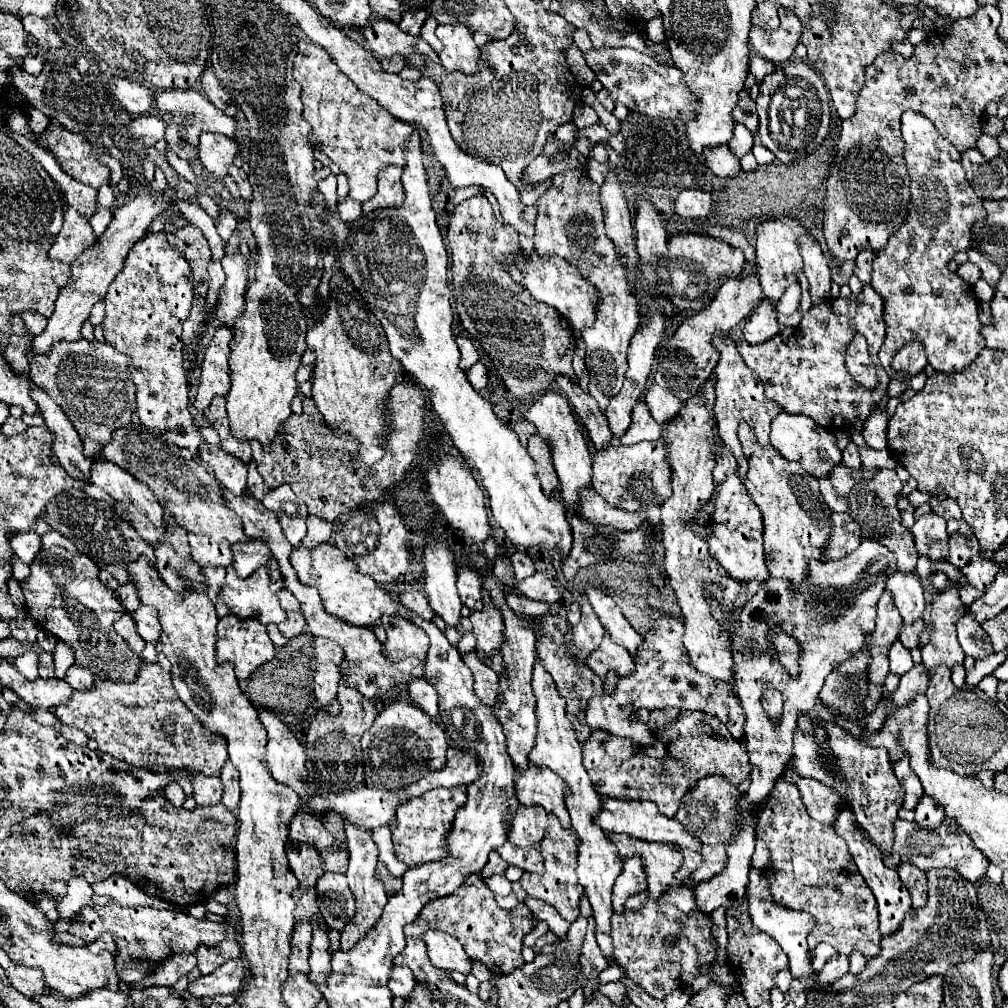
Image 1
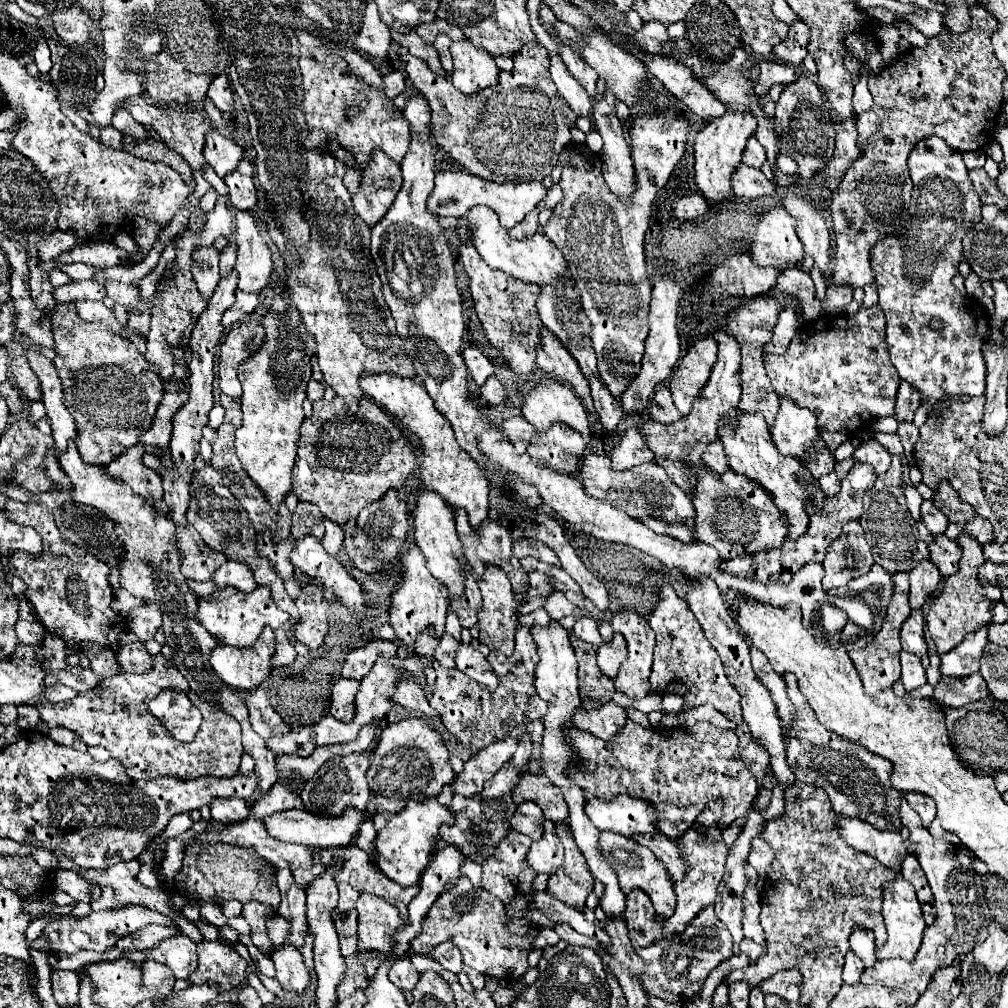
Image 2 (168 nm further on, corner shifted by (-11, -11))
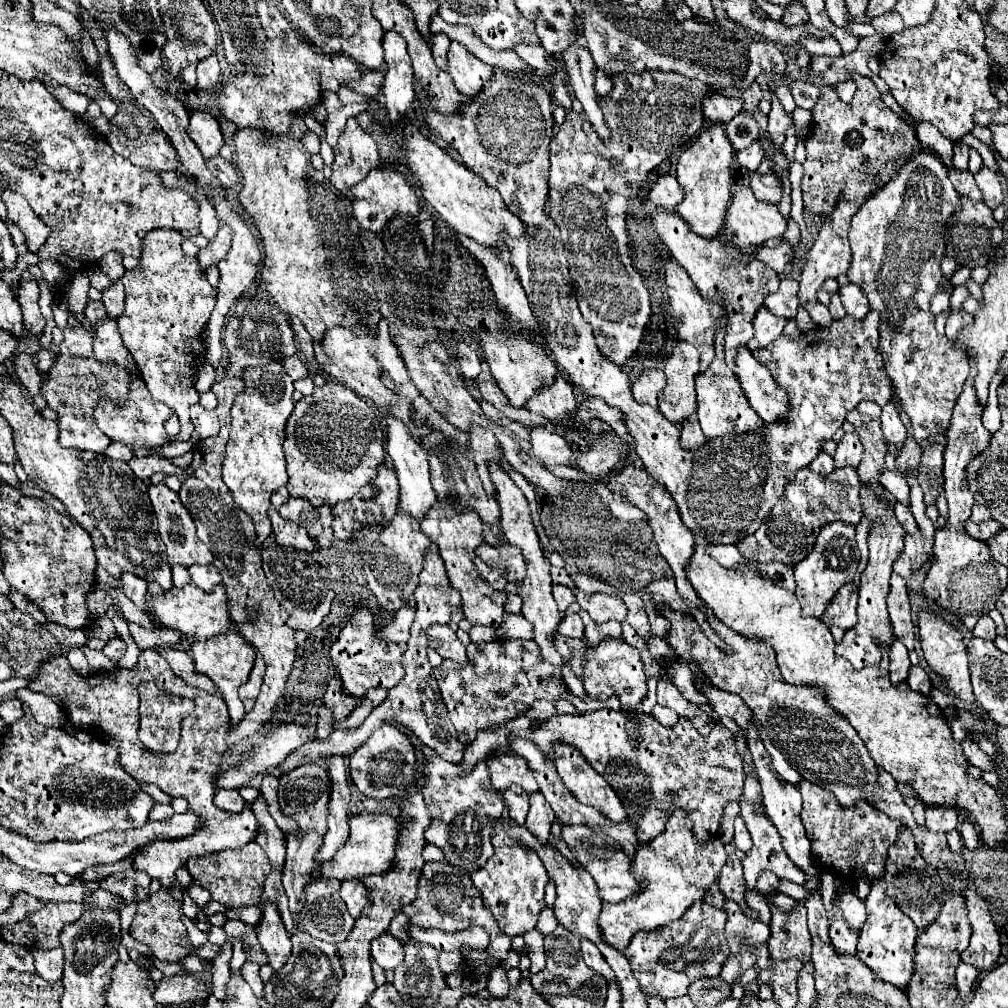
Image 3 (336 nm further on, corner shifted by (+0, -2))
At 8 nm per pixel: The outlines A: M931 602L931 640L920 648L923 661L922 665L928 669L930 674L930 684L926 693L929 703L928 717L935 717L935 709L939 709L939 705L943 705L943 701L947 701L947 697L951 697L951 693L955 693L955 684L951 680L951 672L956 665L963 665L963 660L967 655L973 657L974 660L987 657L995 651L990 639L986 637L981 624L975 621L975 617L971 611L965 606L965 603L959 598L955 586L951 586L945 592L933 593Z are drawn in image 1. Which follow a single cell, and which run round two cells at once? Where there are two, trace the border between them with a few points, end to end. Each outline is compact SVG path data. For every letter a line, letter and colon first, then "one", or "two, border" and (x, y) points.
A: two, border (966, 607), (955, 624), (957, 640), (966, 655)

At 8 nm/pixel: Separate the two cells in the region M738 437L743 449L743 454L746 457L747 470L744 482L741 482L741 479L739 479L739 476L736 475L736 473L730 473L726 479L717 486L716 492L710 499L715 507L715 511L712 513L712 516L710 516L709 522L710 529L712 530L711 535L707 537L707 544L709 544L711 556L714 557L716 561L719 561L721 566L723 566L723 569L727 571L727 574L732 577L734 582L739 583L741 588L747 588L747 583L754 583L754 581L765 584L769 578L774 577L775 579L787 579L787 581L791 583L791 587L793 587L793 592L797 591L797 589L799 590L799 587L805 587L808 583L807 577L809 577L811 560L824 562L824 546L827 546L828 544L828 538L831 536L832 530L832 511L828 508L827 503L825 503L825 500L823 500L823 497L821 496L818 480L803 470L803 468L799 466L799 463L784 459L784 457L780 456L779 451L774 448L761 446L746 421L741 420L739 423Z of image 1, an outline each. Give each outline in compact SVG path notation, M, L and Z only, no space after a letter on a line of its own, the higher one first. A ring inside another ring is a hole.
M746 421L738 427L739 442L746 457L744 488L762 513L764 560L771 578L787 579L793 592L807 585L811 560L824 562L824 546L831 536L831 509L823 500L818 480L799 463L787 461L779 451L761 446Z
M730 473L716 488L710 501L714 504L715 511L710 516L711 535L707 537L711 556L719 561L727 574L741 588L747 588L747 583L760 582L765 584L769 574L764 560L763 548L763 519L759 507L748 496L744 482L741 482L736 473Z

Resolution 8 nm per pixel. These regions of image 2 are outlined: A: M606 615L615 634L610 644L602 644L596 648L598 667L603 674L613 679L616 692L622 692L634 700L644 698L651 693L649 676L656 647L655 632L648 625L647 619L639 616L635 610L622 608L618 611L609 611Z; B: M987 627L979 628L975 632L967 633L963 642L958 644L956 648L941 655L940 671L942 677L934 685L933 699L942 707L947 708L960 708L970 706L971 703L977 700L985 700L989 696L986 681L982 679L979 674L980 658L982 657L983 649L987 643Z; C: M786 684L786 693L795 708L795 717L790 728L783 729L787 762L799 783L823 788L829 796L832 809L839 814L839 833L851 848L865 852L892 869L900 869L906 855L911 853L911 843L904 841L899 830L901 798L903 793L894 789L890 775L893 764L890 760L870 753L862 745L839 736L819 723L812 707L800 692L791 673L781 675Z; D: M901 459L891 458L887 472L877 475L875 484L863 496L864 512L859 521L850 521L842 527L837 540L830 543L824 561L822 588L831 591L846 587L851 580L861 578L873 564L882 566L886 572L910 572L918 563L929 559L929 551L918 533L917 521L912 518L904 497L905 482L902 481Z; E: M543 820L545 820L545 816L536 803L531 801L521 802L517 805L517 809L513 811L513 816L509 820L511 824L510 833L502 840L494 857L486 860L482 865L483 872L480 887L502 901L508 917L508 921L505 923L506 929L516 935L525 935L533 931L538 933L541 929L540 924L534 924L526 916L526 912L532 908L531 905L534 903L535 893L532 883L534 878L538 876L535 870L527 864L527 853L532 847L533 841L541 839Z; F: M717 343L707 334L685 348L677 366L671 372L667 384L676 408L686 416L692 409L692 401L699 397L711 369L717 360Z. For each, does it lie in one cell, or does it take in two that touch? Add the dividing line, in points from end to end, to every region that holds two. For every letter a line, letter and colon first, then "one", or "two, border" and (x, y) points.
A: two, border (615, 633), (618, 632), (625, 640), (626, 656), (619, 664), (614, 678)
B: two, border (978, 672), (974, 671), (967, 676), (963, 675), (953, 678), (942, 676)
C: two, border (839, 816), (856, 817), (867, 821), (878, 830), (898, 832)
D: two, border (859, 521), (871, 552), (871, 558), (875, 563)
E: two, border (511, 829), (527, 835), (532, 841)
F: one

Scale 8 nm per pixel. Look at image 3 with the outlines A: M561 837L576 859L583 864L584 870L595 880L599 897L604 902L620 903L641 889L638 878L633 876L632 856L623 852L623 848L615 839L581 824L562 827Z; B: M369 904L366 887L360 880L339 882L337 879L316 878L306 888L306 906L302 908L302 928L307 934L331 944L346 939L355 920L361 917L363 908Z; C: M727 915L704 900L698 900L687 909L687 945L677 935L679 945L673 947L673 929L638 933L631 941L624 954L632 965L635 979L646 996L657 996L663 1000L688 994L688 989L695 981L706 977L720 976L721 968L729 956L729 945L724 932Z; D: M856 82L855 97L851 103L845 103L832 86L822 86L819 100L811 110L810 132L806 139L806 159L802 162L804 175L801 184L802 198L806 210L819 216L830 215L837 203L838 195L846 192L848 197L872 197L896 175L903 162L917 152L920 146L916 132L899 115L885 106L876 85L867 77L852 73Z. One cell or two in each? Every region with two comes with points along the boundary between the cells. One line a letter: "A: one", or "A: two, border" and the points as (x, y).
A: one
B: two, border (341, 882), (338, 888), (338, 895), (344, 903), (347, 913), (354, 920)
C: one
D: one

